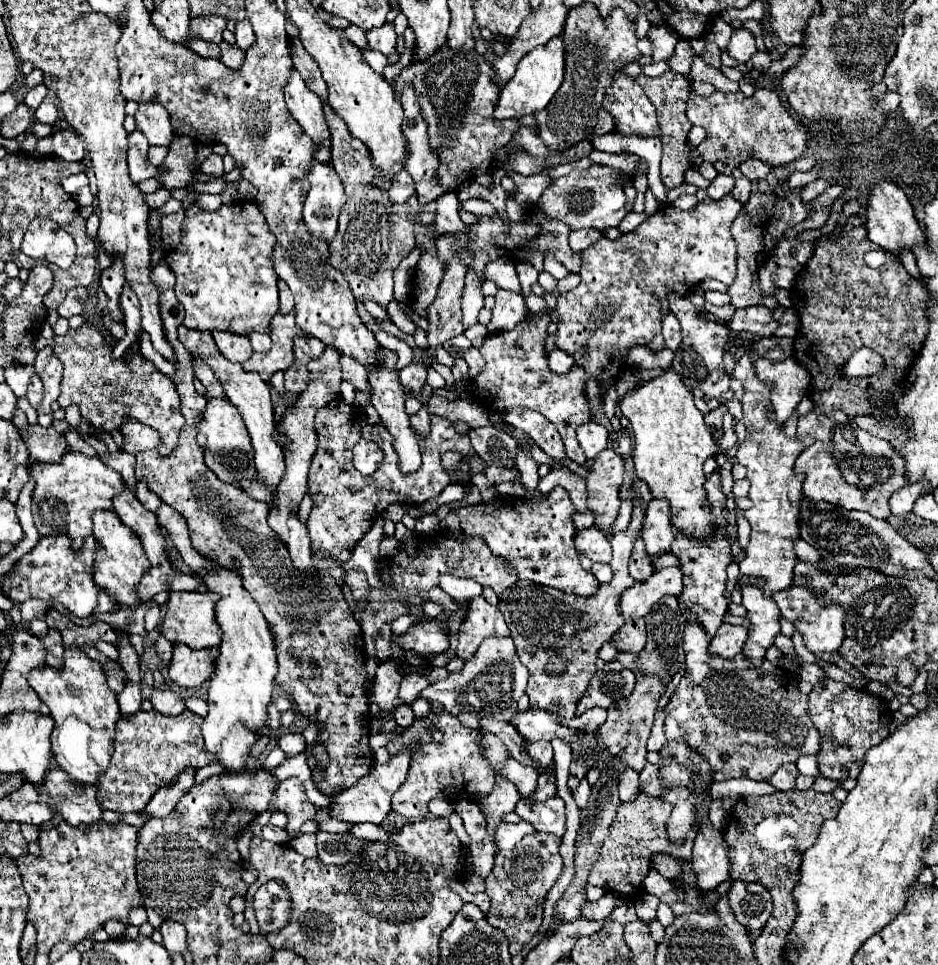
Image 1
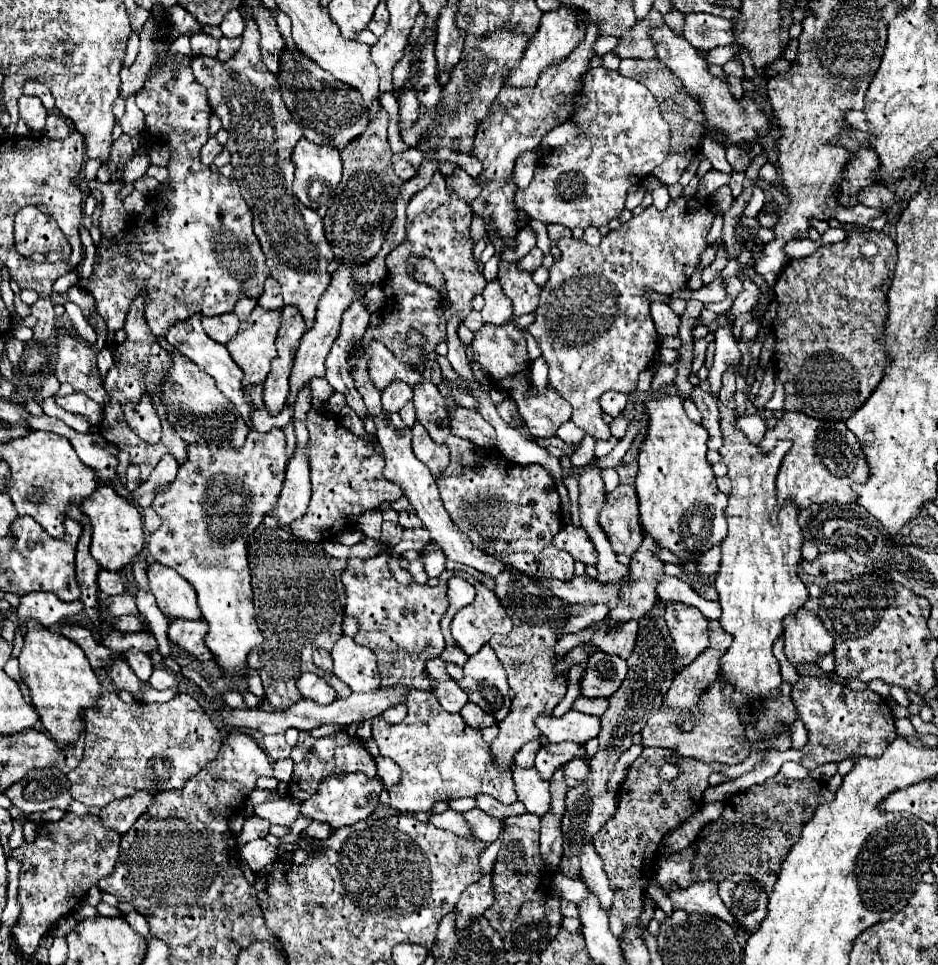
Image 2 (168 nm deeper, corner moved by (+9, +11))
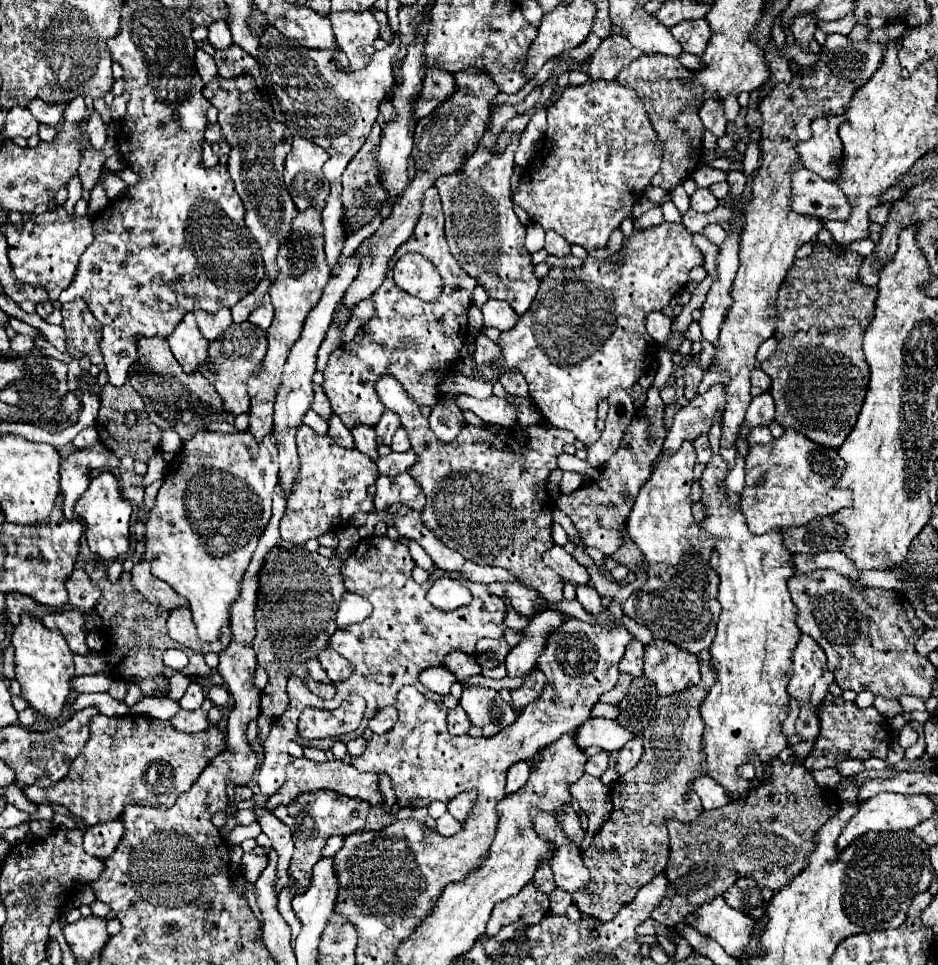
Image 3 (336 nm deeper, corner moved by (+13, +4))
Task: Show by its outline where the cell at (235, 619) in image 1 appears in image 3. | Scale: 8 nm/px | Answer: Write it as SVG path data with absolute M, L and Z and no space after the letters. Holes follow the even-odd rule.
M197 433L197 437L185 443L167 467L165 481L157 493L157 501L147 523L145 559L151 563L153 575L167 581L189 601L201 641L211 643L219 639L221 629L231 625L231 607L241 595L241 579L257 541L271 519L277 473L279 459L277 439L273 433L269 433L261 443L249 433Z

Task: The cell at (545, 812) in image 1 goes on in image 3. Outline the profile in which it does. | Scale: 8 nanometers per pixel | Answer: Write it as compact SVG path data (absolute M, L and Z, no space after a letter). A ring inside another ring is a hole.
M459 793L453 801L449 801L449 813L457 819L457 821L463 821L467 819L467 815L471 813L473 809L473 793Z

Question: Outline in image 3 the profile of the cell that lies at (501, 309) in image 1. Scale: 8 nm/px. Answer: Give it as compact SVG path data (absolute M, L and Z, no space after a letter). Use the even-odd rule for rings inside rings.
M489 299L483 307L483 327L495 327L499 331L509 331L519 321L519 315L513 311L513 307L507 301Z

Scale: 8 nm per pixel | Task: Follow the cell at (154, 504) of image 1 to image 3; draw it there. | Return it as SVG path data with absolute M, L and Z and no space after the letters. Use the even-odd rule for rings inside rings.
M101 443L95 447L79 449L69 455L61 465L61 495L63 495L63 513L67 519L77 519L73 515L73 505L79 495L87 489L89 469L113 469L119 467L119 459Z

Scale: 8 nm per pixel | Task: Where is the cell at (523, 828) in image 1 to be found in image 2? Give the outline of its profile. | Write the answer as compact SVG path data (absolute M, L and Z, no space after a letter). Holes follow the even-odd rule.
M473 808L473 810L467 810L463 812L463 818L469 826L469 830L483 842L495 842L497 836L499 836L499 826L501 822L497 818L491 818L489 814L485 814L483 810L479 808Z

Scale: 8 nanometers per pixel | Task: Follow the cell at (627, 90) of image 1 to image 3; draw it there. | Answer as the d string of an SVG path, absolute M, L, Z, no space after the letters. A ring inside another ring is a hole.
M587 81L583 85L565 87L561 97L547 109L547 133L543 147L527 165L529 173L525 189L517 189L513 201L527 211L527 215L539 223L545 231L557 231L569 243L585 249L605 247L609 233L631 215L631 207L651 183L651 177L661 167L663 143L653 129L641 97L617 81Z

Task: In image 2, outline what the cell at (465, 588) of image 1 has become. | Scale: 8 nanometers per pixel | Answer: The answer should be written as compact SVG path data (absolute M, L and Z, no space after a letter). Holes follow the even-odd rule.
M433 540L427 546L423 546L419 554L425 554L425 570L427 570L429 578L439 578L445 572L447 558L445 558L443 550Z

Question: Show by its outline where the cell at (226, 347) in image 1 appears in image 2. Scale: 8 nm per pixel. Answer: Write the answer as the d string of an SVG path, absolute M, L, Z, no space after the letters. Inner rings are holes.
M235 312L213 316L213 318L203 318L203 330L219 344L227 344L239 328L239 318Z

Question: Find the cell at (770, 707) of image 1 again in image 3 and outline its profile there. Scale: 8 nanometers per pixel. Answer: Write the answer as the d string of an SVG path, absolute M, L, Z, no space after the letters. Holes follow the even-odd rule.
M637 735L635 739L627 741L625 747L619 751L619 761L617 761L617 773L623 775L627 773L643 755L643 735Z

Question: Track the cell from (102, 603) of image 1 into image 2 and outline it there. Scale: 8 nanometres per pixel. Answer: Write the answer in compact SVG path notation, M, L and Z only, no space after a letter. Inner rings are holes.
M31 592L31 594L21 596L19 606L17 606L17 614L19 614L19 620L35 618L43 626L53 628L63 618L78 614L83 610L83 607L83 603L80 600L66 603L61 602L51 592Z

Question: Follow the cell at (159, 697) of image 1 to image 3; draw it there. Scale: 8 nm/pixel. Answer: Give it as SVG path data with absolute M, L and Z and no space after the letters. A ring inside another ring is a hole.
M95 673L95 675L79 675L73 681L73 689L79 693L99 693L109 691L111 677L109 673Z

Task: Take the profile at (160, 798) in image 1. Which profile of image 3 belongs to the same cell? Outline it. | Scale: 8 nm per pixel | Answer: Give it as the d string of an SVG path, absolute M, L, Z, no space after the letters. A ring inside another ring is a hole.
M121 817L109 823L97 823L85 831L85 851L89 855L107 859L109 853L113 853L113 849L119 845L123 833L125 833L125 825Z

